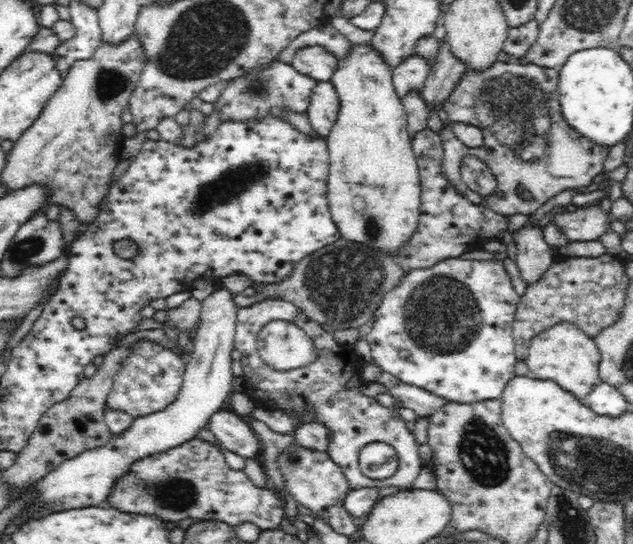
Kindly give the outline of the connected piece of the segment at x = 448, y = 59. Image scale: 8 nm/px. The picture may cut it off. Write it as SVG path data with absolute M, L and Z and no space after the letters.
M445 40L440 43L435 63L431 66L424 88L420 92L420 99L429 112L435 107L443 110L446 99L467 71L464 63L452 55L450 45Z

